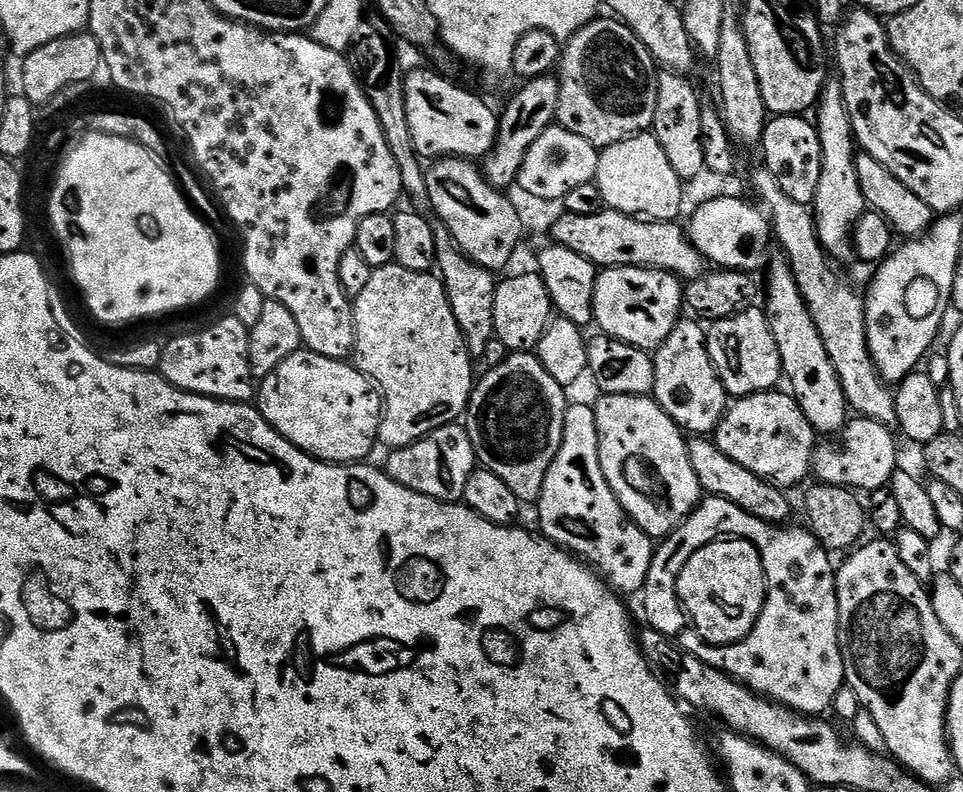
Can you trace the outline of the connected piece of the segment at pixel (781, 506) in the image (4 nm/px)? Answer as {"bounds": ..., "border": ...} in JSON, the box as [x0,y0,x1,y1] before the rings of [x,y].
{"bounds":[688,435,792,525],"border":[[[693,435],[688,440],[690,466],[694,466],[694,474],[698,474],[701,489],[709,496],[726,498],[734,502],[734,506],[742,506],[746,514],[754,514],[754,518],[762,518],[767,524],[783,525],[792,516],[792,504],[787,500],[785,493],[775,484],[768,483],[758,474],[746,470],[746,466],[738,466],[734,458],[722,454],[715,439],[708,436]]]}

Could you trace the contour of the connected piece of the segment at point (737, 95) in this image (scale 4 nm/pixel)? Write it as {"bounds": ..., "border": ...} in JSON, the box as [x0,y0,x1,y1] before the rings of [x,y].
{"bounds":[714,6,770,149],"border":[[[732,6],[725,7],[722,14],[722,34],[714,64],[716,80],[720,83],[720,116],[724,119],[732,143],[739,147],[741,144],[744,148],[755,149],[764,133],[764,126],[770,119],[770,113],[766,102],[762,102],[762,86],[758,86],[758,74],[754,74],[754,62],[750,58],[750,46],[746,42],[741,17]]]}

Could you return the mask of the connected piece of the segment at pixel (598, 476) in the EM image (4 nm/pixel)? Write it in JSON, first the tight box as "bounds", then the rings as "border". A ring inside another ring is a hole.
{"bounds":[539,403,654,593],"border":[[[569,403],[566,422],[562,426],[562,446],[558,454],[554,454],[550,470],[546,470],[539,508],[539,531],[553,544],[595,569],[613,592],[639,593],[643,589],[646,574],[650,574],[654,540],[633,520],[629,520],[614,490],[610,490],[606,474],[602,474],[598,454],[598,422],[591,403]]]}

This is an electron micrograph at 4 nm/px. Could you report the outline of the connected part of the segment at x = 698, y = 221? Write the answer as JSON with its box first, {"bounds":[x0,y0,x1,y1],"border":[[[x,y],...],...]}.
{"bounds":[686,196,774,274],"border":[[[716,196],[693,210],[686,223],[688,240],[709,265],[749,274],[769,267],[774,252],[772,227],[767,215],[753,204],[747,204],[736,196]]]}

